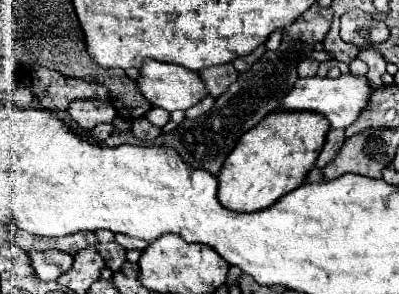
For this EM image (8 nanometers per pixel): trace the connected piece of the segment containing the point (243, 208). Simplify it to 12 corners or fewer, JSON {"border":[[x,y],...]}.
{"border":[[270,112],[218,174],[218,202],[260,212],[298,188],[330,124]]}

